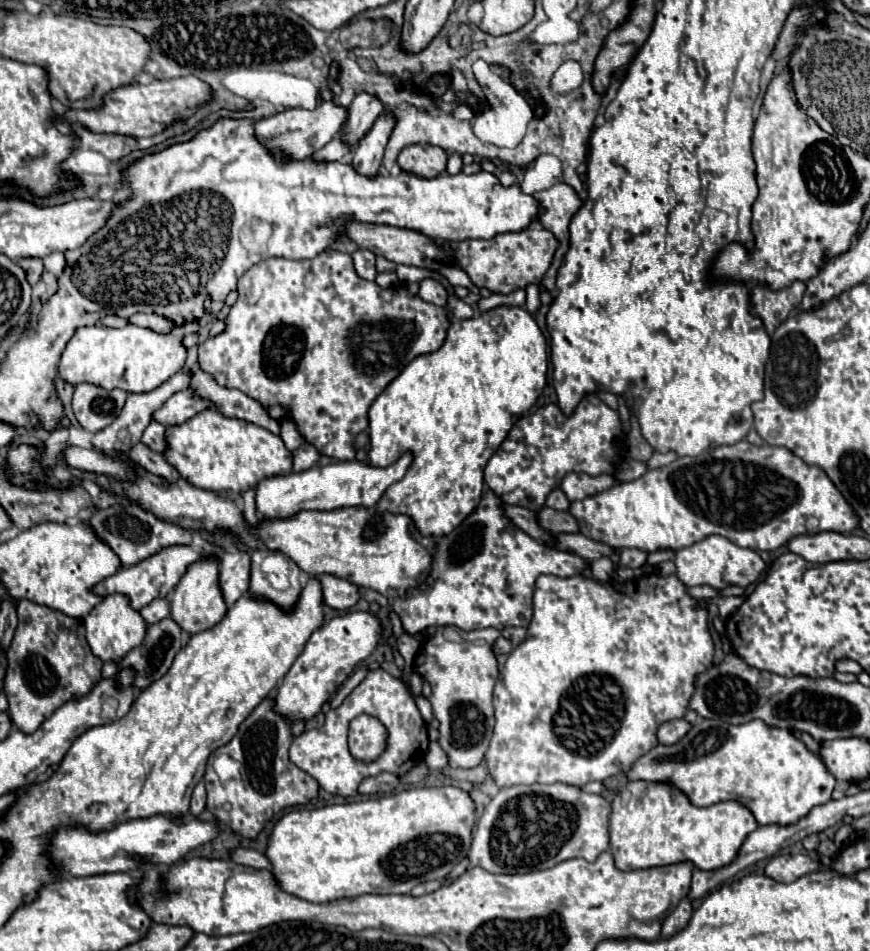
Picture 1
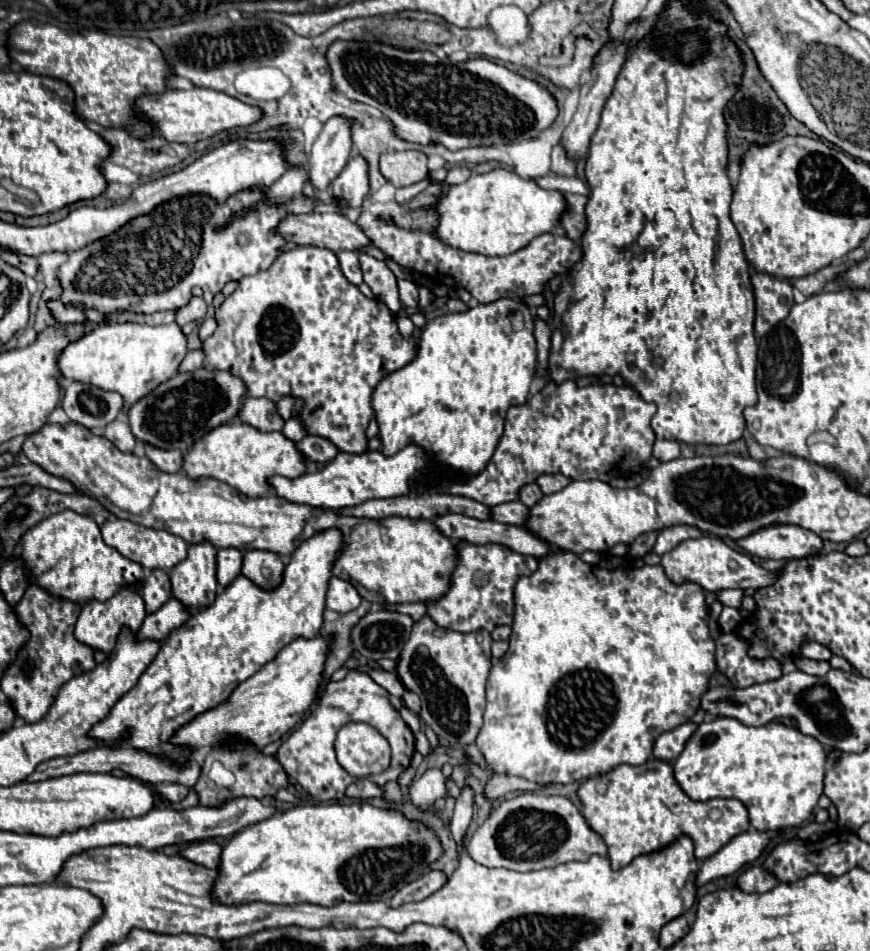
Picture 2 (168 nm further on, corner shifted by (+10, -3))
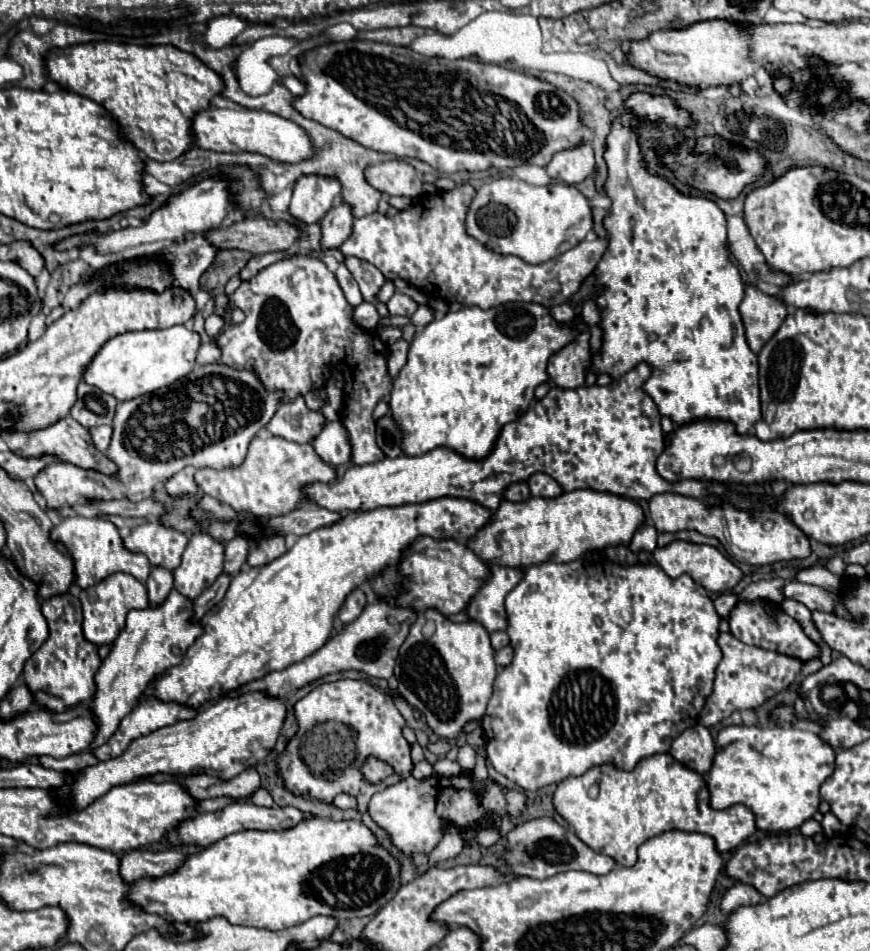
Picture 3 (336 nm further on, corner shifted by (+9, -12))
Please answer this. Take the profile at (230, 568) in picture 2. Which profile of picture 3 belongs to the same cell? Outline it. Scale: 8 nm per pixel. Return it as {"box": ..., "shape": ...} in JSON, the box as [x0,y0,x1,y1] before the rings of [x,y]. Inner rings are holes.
{"box":[224,534,252,574],"shape":[[[238,534],[234,540],[226,542],[226,560],[224,560],[224,570],[228,574],[236,574],[242,564],[246,562],[248,550],[252,548],[252,540],[248,536]]]}

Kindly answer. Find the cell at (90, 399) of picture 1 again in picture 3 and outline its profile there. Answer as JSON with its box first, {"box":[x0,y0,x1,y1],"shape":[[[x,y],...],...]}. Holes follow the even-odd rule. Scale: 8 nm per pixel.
{"box":[70,382,118,428],"shape":[[[80,382],[78,384],[78,400],[76,400],[70,416],[74,420],[78,420],[84,428],[112,424],[116,404],[118,402],[114,400],[114,396],[102,392],[100,388]]]}

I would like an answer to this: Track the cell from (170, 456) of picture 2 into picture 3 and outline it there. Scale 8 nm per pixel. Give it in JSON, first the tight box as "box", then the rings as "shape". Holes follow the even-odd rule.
{"box":[164,466,200,498],"shape":[[[186,466],[184,470],[180,470],[176,476],[172,476],[172,478],[164,484],[166,492],[168,492],[172,498],[186,496],[186,494],[198,496],[198,494],[200,494],[200,488],[198,488],[198,484],[194,482],[194,472],[196,472],[194,466]]]}

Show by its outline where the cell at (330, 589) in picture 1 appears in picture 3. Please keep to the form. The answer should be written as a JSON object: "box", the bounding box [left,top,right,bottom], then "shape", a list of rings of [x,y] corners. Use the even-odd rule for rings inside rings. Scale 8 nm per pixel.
{"box":[338,588,366,624],"shape":[[[356,588],[356,590],[346,598],[346,602],[342,604],[338,618],[340,618],[344,624],[348,624],[348,622],[352,622],[352,620],[356,620],[356,618],[360,616],[360,612],[364,610],[364,606],[366,606],[366,596],[364,596],[364,592],[362,592],[360,588]]]}

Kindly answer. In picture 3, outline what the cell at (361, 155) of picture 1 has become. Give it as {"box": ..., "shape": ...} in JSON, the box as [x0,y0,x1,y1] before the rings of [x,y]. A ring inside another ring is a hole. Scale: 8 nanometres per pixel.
{"box":[320,204,352,250],"shape":[[[338,204],[320,220],[320,246],[324,250],[338,248],[352,232],[352,210],[348,204]]]}

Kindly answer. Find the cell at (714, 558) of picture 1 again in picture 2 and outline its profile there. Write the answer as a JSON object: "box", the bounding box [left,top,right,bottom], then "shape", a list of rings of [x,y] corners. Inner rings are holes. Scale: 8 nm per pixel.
{"box":[661,535,775,591],"shape":[[[703,535],[697,539],[687,539],[683,543],[679,543],[679,547],[675,547],[673,551],[665,553],[661,557],[661,565],[665,569],[665,575],[669,575],[669,579],[673,579],[673,583],[681,585],[681,583],[699,583],[703,589],[707,591],[723,591],[723,589],[757,589],[757,587],[765,587],[771,585],[775,579],[775,573],[765,571],[763,567],[755,565],[753,559],[745,553],[739,553],[735,549],[731,549],[723,539],[717,539],[713,535]],[[737,561],[737,569],[729,569],[729,563]]]}

